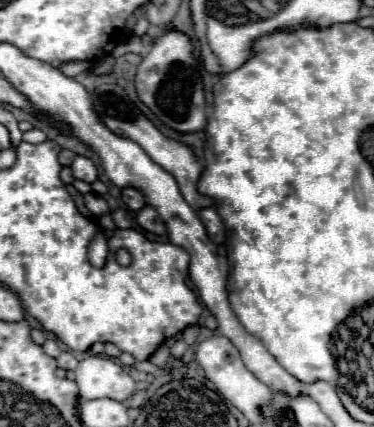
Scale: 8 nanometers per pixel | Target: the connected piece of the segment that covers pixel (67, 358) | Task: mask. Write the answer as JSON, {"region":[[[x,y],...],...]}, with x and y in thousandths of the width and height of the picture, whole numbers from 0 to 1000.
{"region":[[[166,824],[166,829],[150,838],[150,848],[155,848],[155,857],[171,862],[171,867],[198,867],[198,862],[209,857],[209,843],[203,843],[203,834],[198,834],[193,824]]]}

